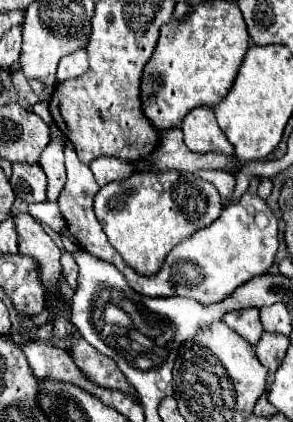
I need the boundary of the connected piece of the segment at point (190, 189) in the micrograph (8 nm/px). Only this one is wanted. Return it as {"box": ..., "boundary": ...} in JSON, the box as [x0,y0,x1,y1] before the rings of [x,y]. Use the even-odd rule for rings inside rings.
{"box":[95,172,223,274],"boundary":[[[135,172],[131,178],[111,182],[103,186],[97,196],[95,196],[95,214],[97,220],[107,234],[111,246],[121,254],[121,258],[137,272],[137,274],[155,274],[161,268],[161,262],[165,262],[165,256],[183,240],[193,236],[197,230],[203,226],[213,224],[213,220],[221,214],[223,210],[223,200],[217,192],[217,188],[201,180],[195,174],[187,172]]]}

